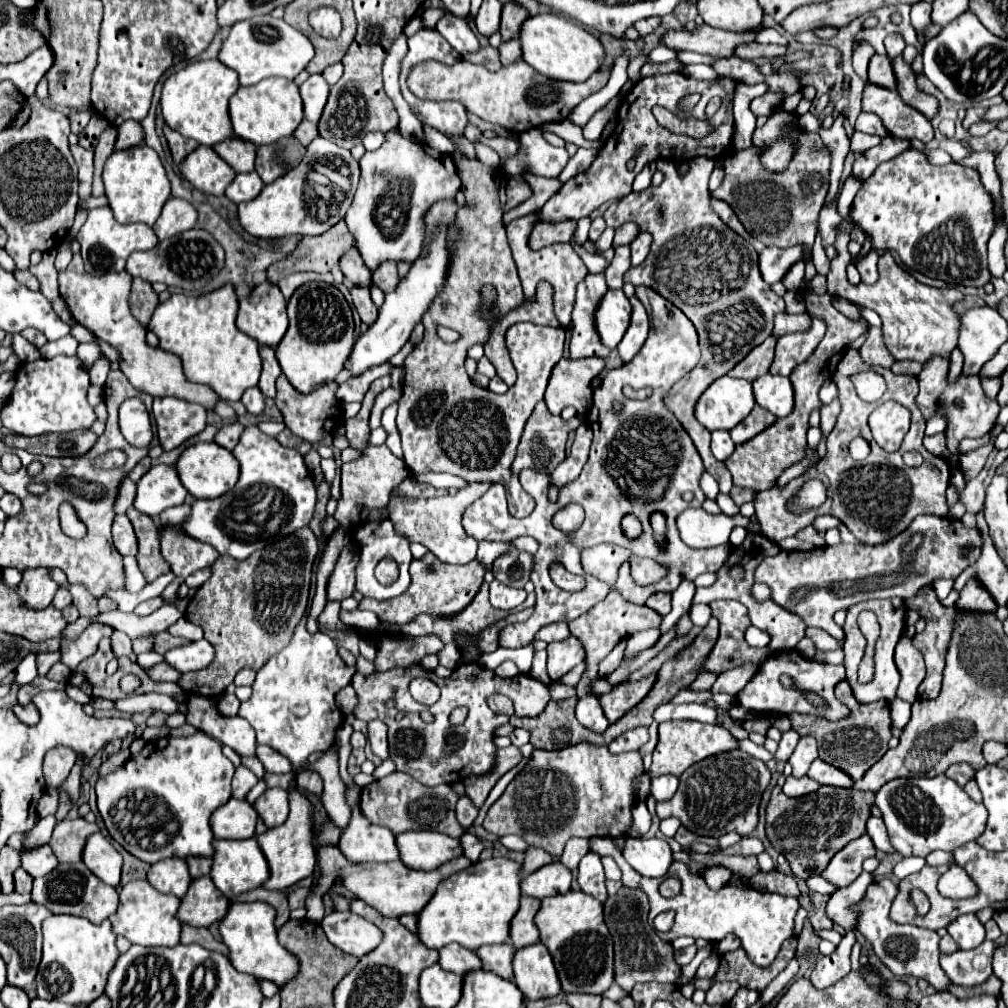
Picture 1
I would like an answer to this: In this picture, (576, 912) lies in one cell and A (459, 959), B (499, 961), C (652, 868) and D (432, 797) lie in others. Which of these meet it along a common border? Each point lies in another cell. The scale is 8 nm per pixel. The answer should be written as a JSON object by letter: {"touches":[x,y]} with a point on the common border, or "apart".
{"A":"apart","B":"apart","C":"apart","D":"apart"}

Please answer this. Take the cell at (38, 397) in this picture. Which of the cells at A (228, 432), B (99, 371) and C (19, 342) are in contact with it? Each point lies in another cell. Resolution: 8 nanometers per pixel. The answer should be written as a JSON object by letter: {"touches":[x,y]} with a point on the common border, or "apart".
{"A":"apart","B":{"touches":[89,377]},"C":{"touches":[30,361]}}

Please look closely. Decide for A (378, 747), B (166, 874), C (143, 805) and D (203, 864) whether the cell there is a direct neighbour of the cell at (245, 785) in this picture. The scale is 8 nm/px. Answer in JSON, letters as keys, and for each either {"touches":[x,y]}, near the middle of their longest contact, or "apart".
{"A":"apart","B":"apart","C":{"touches":[230,782]},"D":"apart"}

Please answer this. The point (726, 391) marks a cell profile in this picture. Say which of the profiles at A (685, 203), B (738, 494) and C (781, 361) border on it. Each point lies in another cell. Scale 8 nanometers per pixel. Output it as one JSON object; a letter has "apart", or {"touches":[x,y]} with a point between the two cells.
{"A":{"touches":[697,403]},"B":"apart","C":"apart"}

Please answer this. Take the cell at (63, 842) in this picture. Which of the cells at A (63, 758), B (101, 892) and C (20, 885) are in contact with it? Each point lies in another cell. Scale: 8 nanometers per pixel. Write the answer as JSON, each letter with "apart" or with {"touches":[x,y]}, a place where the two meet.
{"A":"apart","B":{"touches":[70,862]},"C":"apart"}

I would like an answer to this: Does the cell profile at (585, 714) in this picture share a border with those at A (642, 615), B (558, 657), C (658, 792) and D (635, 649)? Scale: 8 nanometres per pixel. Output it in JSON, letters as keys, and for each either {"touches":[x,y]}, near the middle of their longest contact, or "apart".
{"A":{"touches":[589,694]},"B":"apart","C":"apart","D":"apart"}

